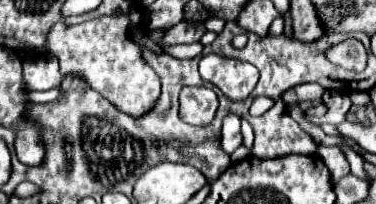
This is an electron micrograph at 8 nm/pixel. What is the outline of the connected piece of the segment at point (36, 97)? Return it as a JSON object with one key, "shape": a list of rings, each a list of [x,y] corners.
{"shape":[[[53,88],[47,92],[30,91],[29,98],[35,104],[49,104],[49,102],[57,102],[61,98],[61,88]]]}

